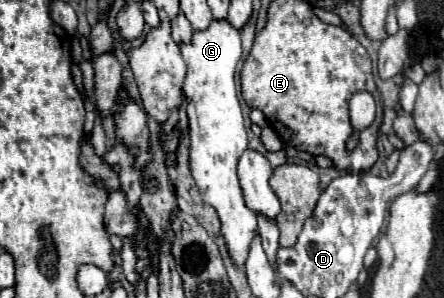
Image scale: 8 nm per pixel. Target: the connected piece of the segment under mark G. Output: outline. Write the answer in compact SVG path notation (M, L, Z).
M213 19L205 31L195 31L189 43L179 43L179 49L187 63L183 89L189 115L191 173L203 201L213 205L219 213L221 231L233 263L243 267L249 243L257 231L257 215L245 207L237 179L237 159L247 149L247 131L235 89L235 67L241 59L241 37L227 19Z

